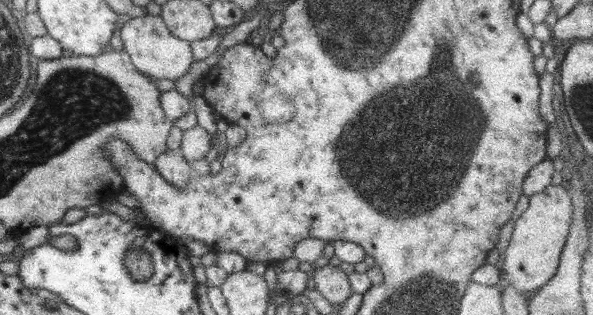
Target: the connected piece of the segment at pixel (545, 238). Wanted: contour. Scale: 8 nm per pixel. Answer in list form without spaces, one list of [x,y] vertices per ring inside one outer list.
[[[549,185],[543,192],[529,196],[529,208],[515,223],[509,246],[501,259],[503,284],[511,284],[517,292],[531,295],[547,284],[557,273],[573,216],[573,204],[567,186]]]

